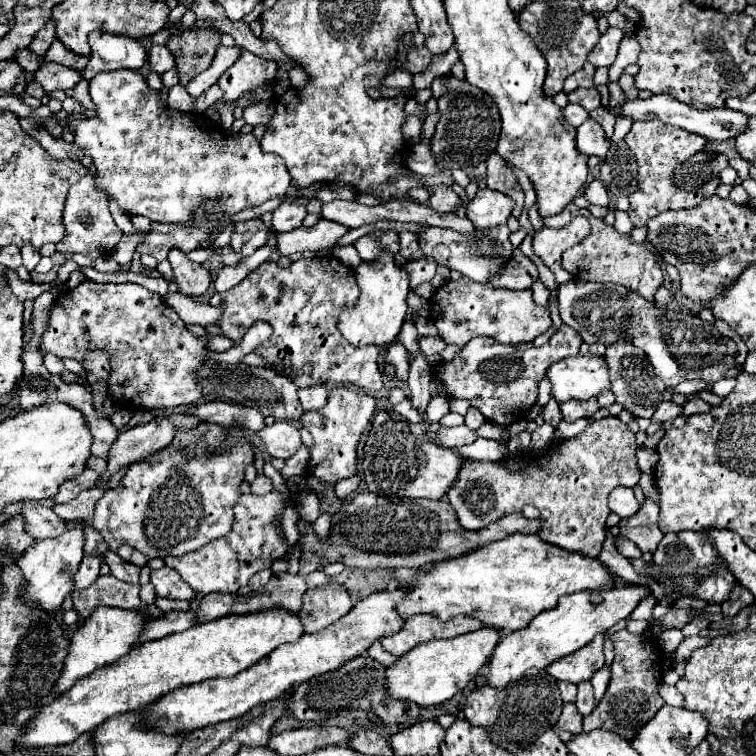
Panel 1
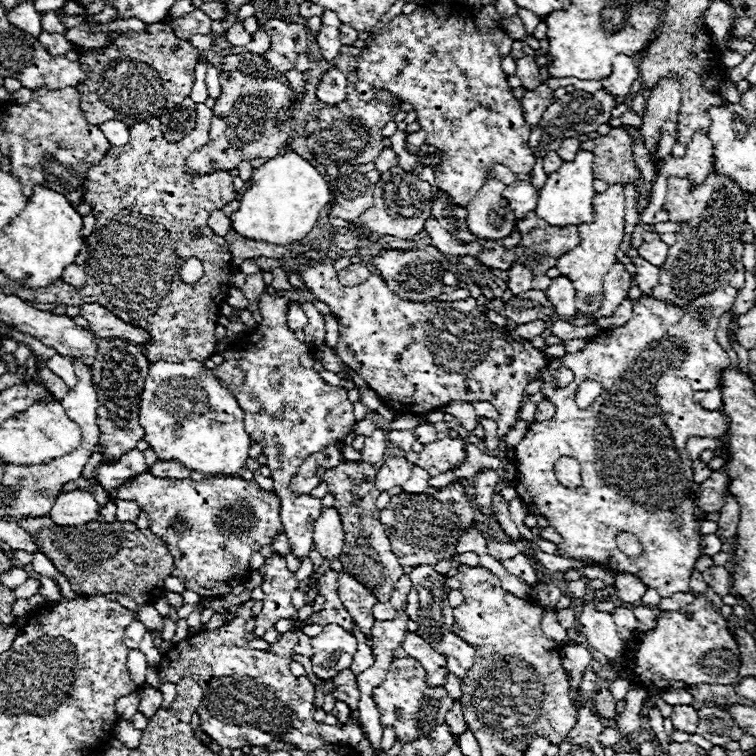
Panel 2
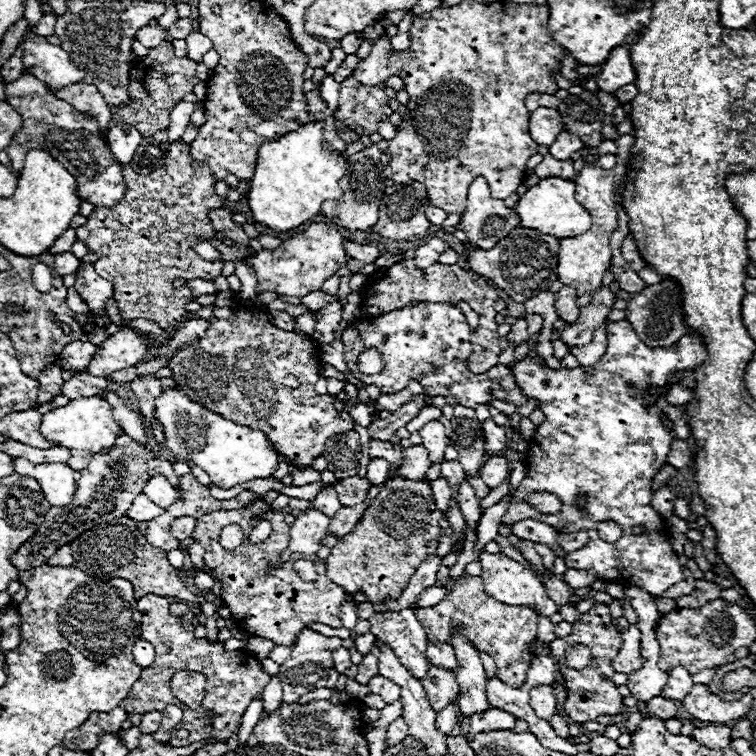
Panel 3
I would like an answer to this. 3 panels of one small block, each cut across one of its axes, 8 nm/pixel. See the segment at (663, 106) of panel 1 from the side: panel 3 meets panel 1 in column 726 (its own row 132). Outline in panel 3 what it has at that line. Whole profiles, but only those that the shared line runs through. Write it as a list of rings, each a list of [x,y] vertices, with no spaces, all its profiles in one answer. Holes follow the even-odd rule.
[[[118,124],[108,130],[108,146],[120,166],[132,160],[140,140],[142,140],[142,134],[132,124]]]

